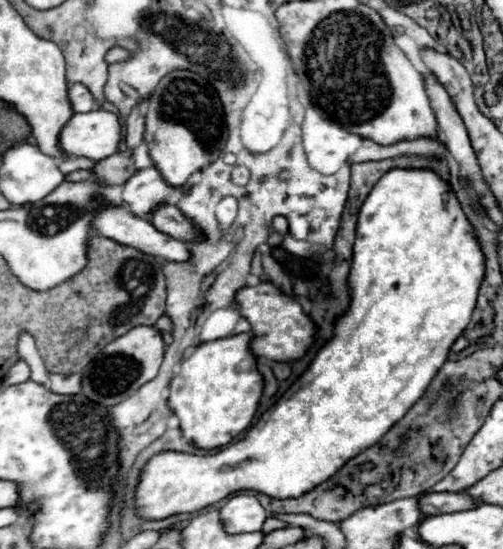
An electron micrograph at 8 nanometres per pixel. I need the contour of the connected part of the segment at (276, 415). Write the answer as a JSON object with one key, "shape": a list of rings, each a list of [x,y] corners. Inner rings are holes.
{"shape":[[[392,169],[388,171],[370,191],[366,197],[364,205],[358,211],[358,225],[356,225],[356,241],[352,249],[352,265],[350,265],[350,275],[348,275],[348,287],[350,287],[350,307],[344,315],[340,315],[334,321],[334,337],[328,339],[318,353],[314,355],[314,361],[310,361],[308,369],[286,389],[286,393],[258,419],[256,425],[250,427],[250,431],[244,435],[244,439],[230,443],[228,447],[220,449],[218,453],[212,455],[188,455],[188,453],[178,453],[178,451],[164,451],[154,455],[140,477],[138,489],[136,489],[136,509],[138,515],[144,519],[166,519],[176,513],[194,513],[200,511],[208,505],[214,505],[222,499],[226,499],[234,491],[258,491],[274,499],[290,499],[290,497],[300,497],[306,491],[312,491],[316,485],[324,483],[330,479],[336,471],[344,467],[354,455],[362,453],[366,447],[372,447],[378,443],[386,431],[406,415],[406,411],[424,395],[426,387],[430,385],[432,377],[438,373],[442,363],[448,357],[448,351],[452,343],[460,337],[460,333],[466,329],[466,325],[472,319],[472,311],[476,307],[476,297],[478,297],[478,287],[484,279],[484,255],[482,249],[474,237],[474,231],[466,219],[466,215],[460,209],[460,203],[456,195],[450,191],[448,183],[444,183],[434,171],[426,169]]]}

